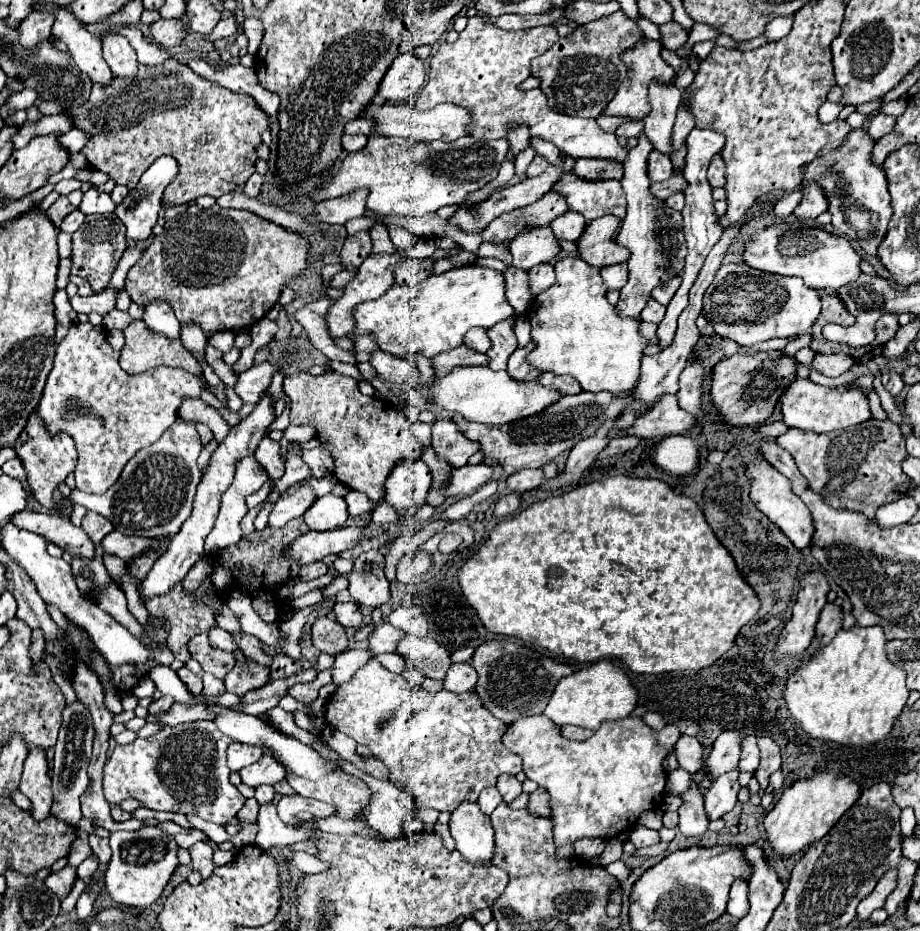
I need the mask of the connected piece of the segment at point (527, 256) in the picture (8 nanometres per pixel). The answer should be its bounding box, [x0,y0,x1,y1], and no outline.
[510,227,560,269]

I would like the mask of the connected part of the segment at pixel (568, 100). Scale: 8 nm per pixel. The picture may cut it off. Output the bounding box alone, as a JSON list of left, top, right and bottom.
[532,11,644,117]

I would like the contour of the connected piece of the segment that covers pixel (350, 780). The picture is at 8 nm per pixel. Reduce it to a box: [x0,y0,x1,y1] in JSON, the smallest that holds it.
[286,771,370,819]

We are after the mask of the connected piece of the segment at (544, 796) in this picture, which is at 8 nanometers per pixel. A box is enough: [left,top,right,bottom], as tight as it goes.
[528,789,550,817]

